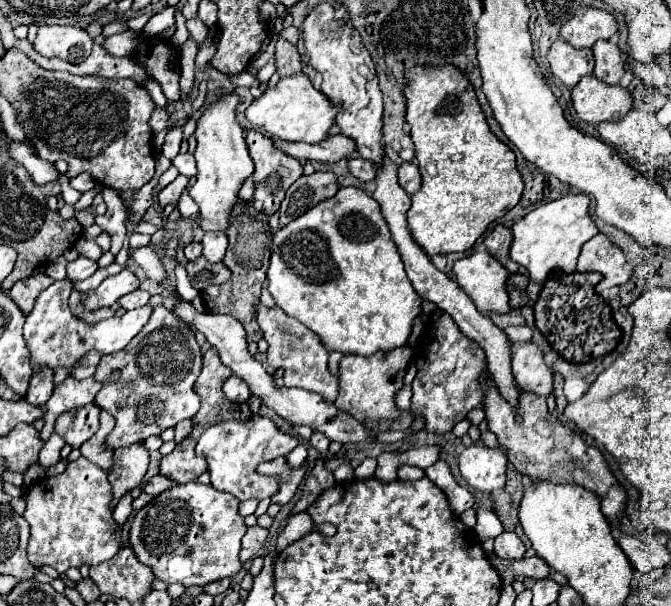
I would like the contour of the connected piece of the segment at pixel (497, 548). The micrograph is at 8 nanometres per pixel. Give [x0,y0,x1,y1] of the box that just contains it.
[494,532,526,560]

